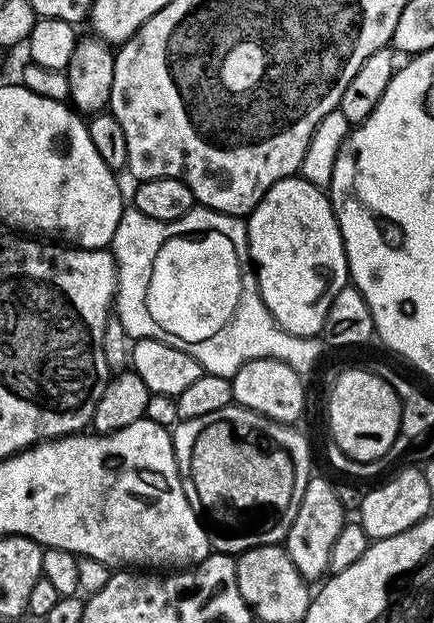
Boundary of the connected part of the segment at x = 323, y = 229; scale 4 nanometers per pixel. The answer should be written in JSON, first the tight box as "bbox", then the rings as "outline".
{"bbox":[246,176,349,338],"outline":[[[302,176],[277,180],[246,219],[247,249],[259,280],[265,308],[284,332],[294,338],[315,338],[324,333],[327,313],[337,296],[349,284],[347,253],[335,219],[335,209],[324,187],[313,185]]]}

